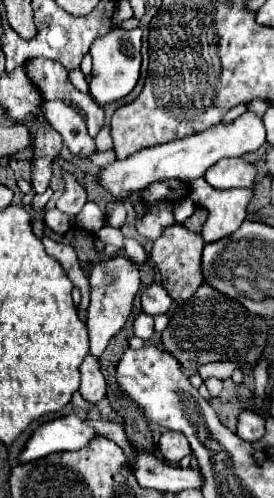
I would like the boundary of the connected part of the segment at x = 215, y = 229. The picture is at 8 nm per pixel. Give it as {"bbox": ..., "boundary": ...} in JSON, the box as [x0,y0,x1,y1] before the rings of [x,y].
{"bbox":[191,178,255,242],"boundary":[[[197,178],[191,184],[191,200],[207,208],[209,212],[207,222],[203,224],[203,230],[201,230],[203,240],[213,242],[233,234],[233,230],[237,230],[245,220],[247,206],[253,196],[255,196],[253,186],[217,190],[209,186],[205,178]]]}

